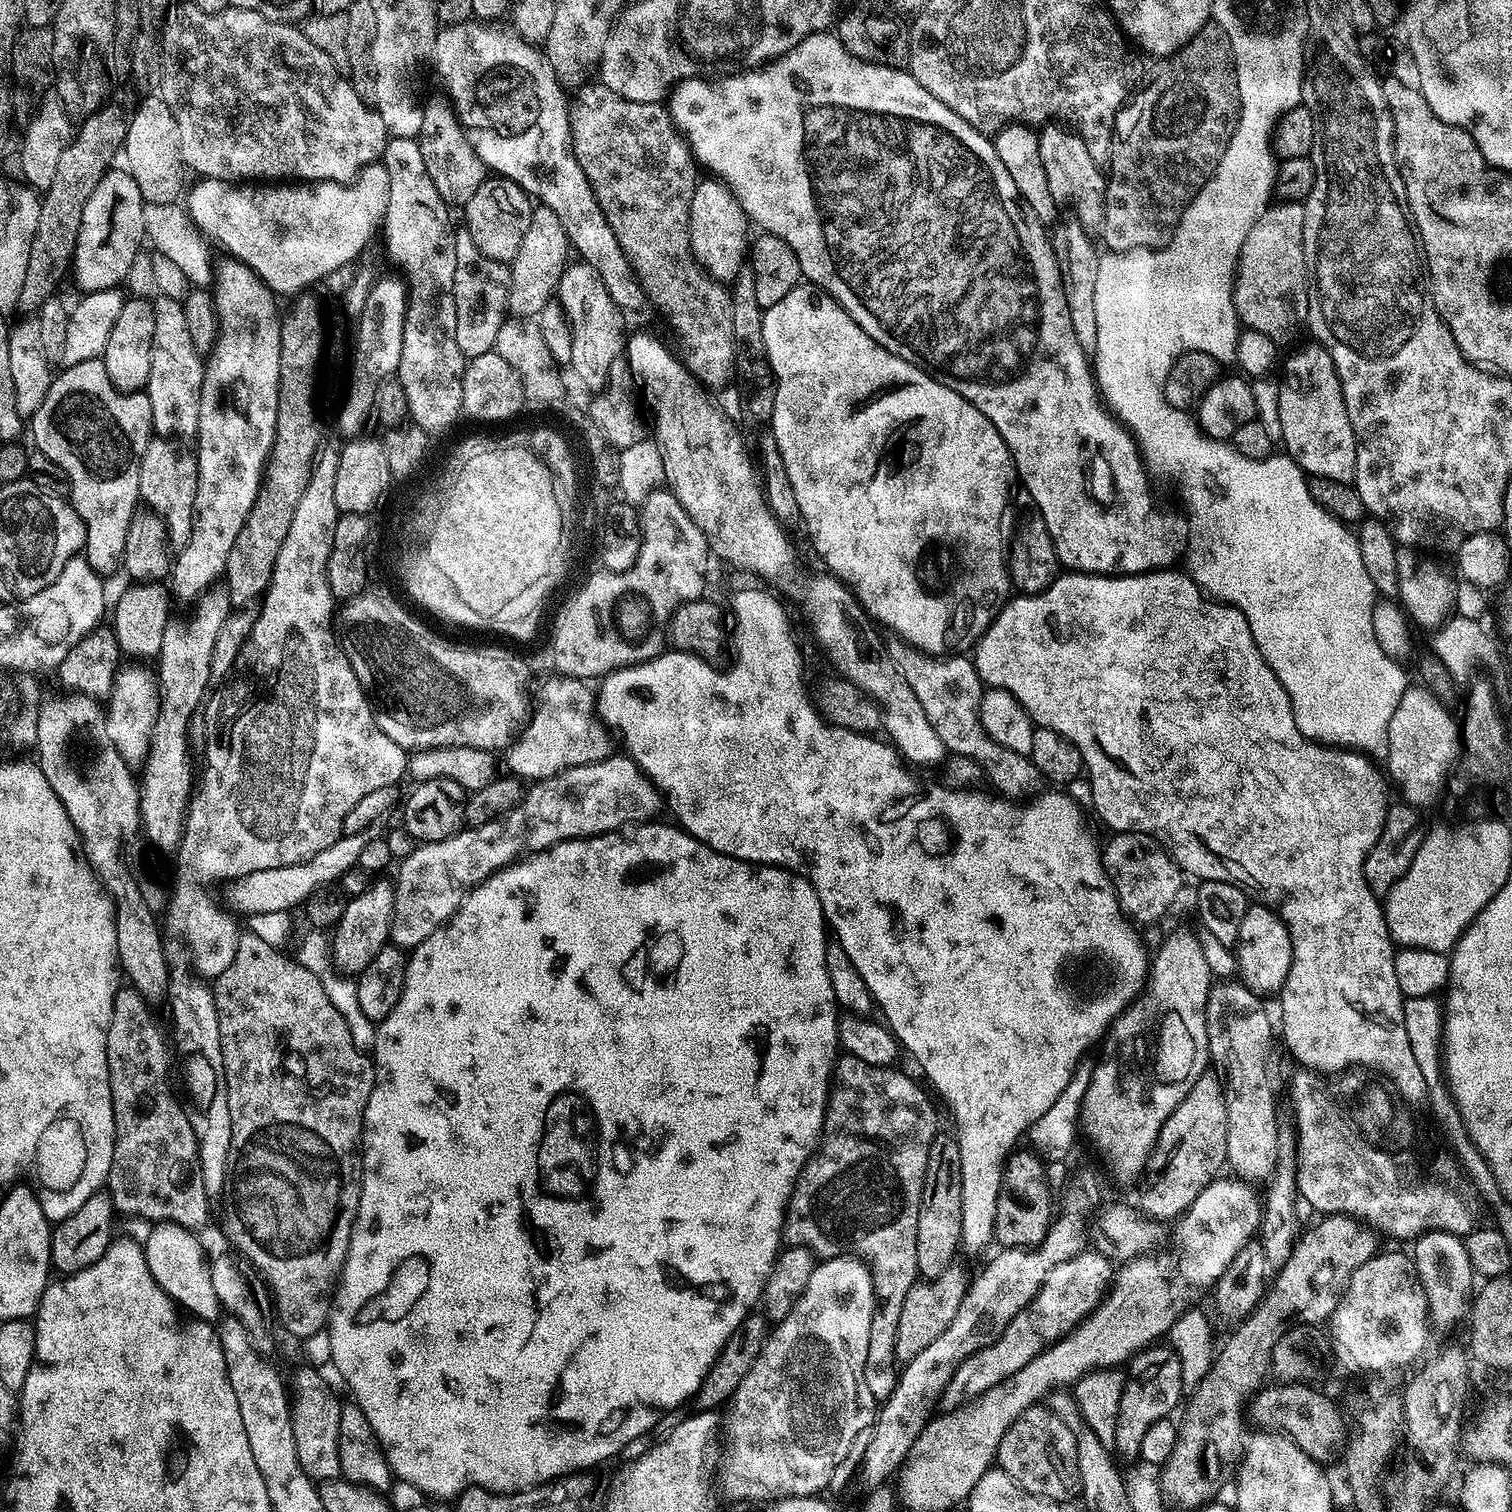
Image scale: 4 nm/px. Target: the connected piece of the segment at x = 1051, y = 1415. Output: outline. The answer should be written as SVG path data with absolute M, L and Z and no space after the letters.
M1051 1407L1027 1408L1006 1430L996 1451L996 1464L1024 1491L1065 1502L1081 1491L1077 1436Z

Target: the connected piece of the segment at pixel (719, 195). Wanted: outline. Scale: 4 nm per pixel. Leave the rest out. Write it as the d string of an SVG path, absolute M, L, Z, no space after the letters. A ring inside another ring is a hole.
M708 178L712 180L701 179L694 190L694 198L690 202L690 242L692 243L692 255L696 257L702 267L721 282L731 282L740 275L742 271L742 260L746 258L746 247L748 237L746 232L750 229L750 221L745 216L742 206L736 201L736 196L728 189L727 184L719 178Z

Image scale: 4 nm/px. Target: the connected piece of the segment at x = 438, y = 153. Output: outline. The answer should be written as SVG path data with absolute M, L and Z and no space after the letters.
M447 99L427 101L424 104L422 130L418 137L422 150L422 162L426 162L426 174L430 174L430 182L434 182L434 190L449 206L463 206L474 198L474 190L482 186L486 179L486 169L482 161L474 154L472 147L464 137L464 131L452 111Z

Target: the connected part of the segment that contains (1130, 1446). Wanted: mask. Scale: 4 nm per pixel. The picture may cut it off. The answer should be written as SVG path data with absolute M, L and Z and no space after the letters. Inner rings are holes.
M1149 1346L1143 1352L1136 1353L1126 1365L1126 1375L1122 1380L1120 1401L1118 1402L1118 1414L1116 1415L1116 1443L1115 1451L1118 1450L1124 1456L1139 1457L1142 1437L1154 1422L1171 1417L1176 1403L1180 1400L1180 1394L1185 1391L1182 1382L1182 1367L1179 1365L1178 1354L1169 1346Z

